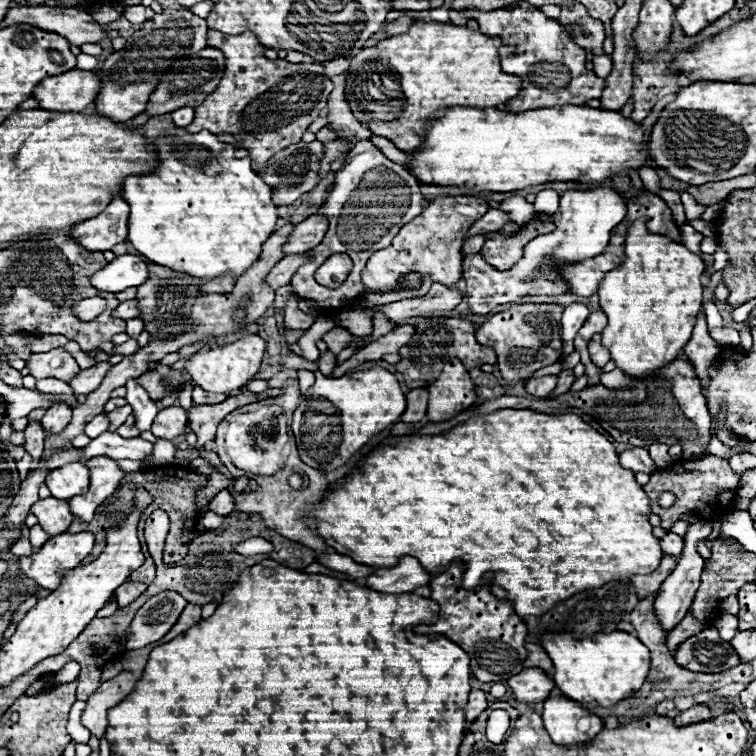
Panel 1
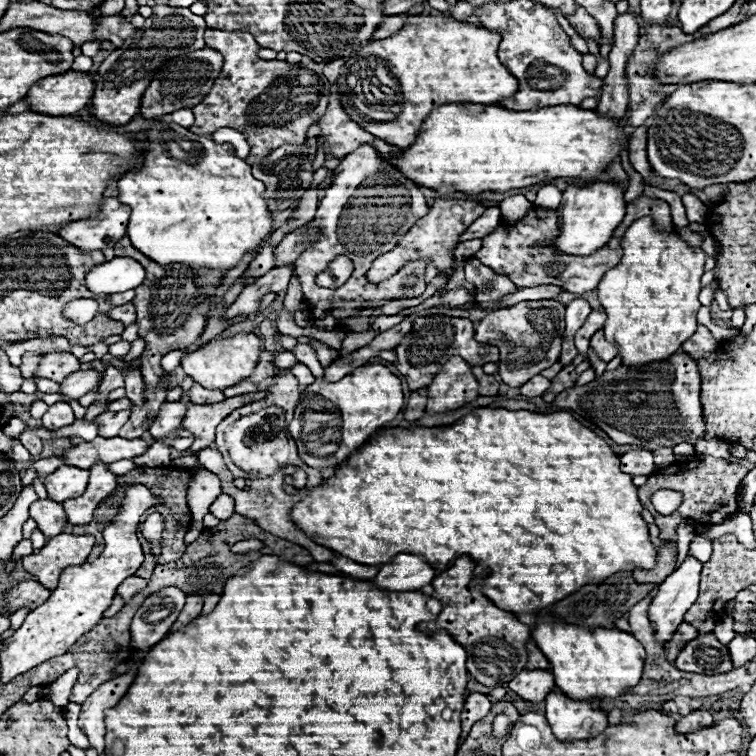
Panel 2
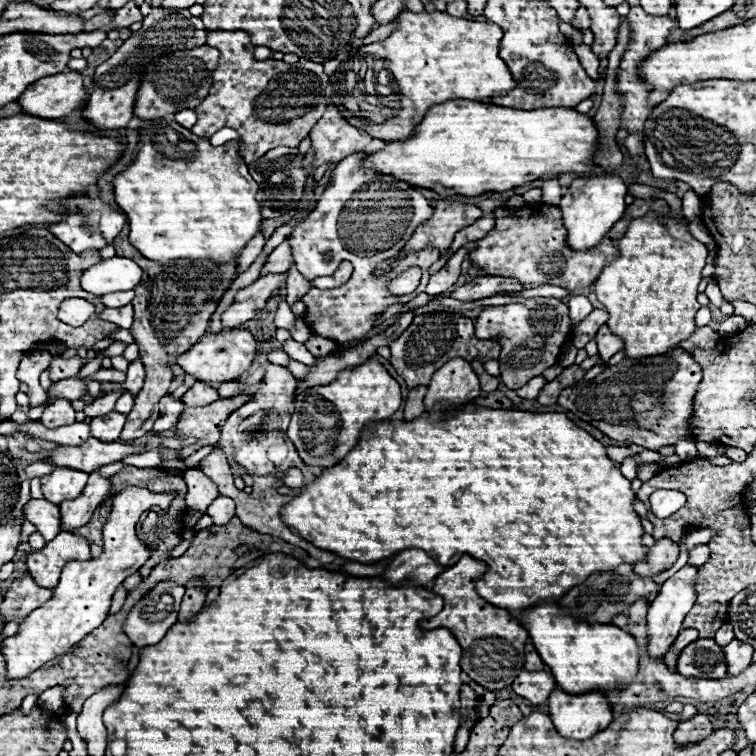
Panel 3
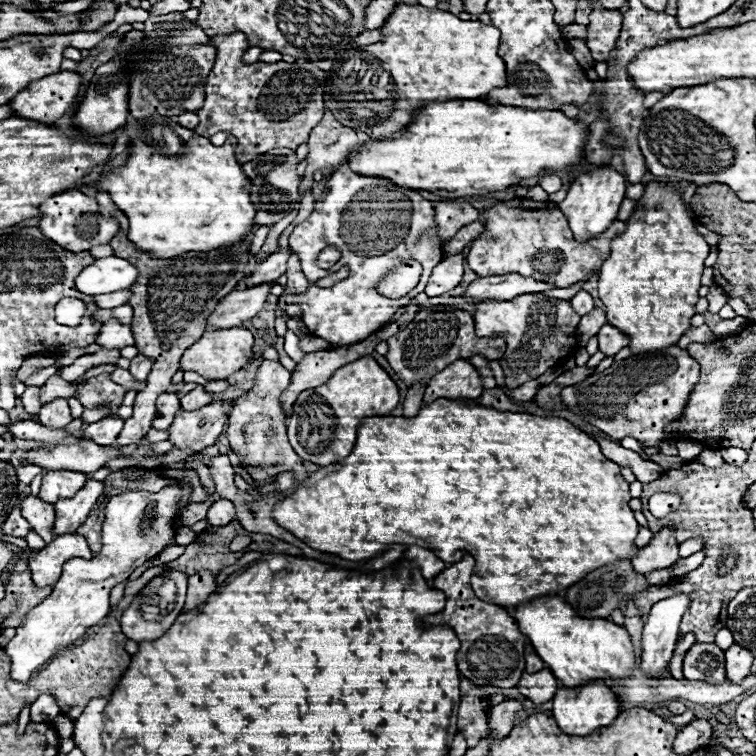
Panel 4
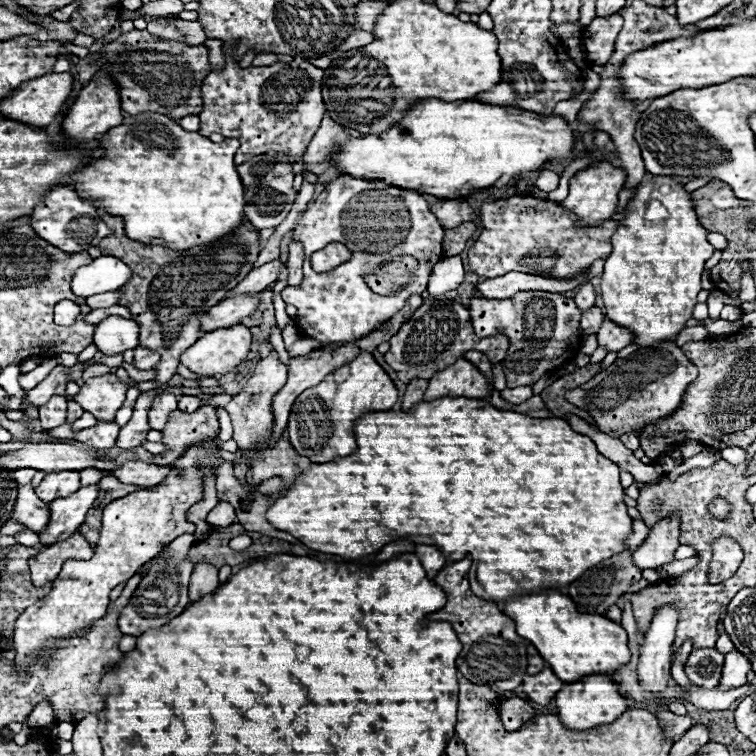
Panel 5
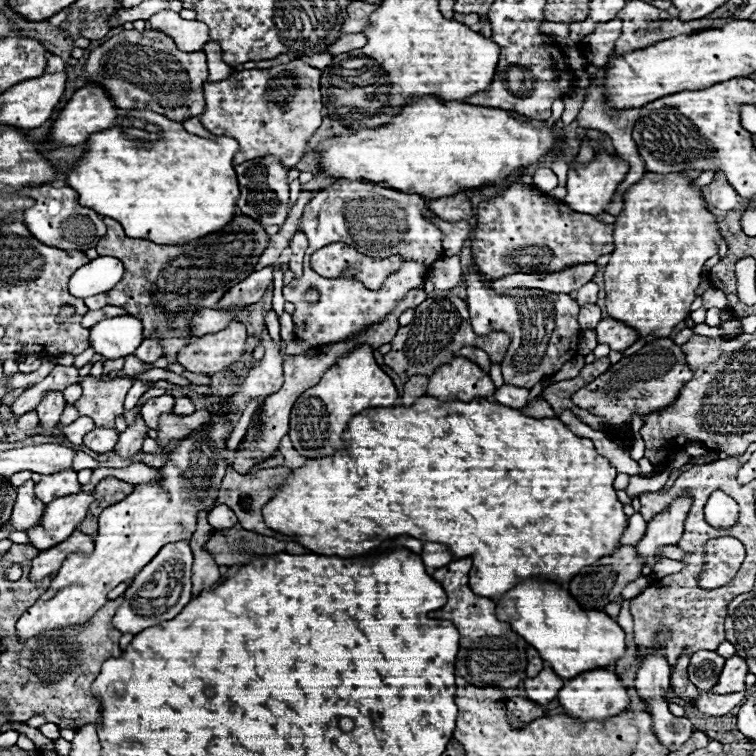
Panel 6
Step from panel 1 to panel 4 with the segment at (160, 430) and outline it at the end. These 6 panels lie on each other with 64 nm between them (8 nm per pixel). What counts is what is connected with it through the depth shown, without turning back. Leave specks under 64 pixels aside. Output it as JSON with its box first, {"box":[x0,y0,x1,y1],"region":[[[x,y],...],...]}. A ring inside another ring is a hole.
{"box":[152,394,182,430],"region":[[[162,394],[162,396],[158,396],[156,408],[158,408],[158,412],[156,412],[156,418],[152,422],[152,426],[156,430],[168,430],[170,424],[172,424],[172,418],[176,416],[176,412],[182,410],[180,408],[180,400],[178,400],[176,394]]]}

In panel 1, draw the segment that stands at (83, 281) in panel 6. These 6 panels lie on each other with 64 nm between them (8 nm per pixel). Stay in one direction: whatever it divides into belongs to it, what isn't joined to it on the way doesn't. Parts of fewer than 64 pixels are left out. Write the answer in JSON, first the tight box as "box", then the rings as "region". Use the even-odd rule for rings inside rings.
{"box":[90,254,148,292],"region":[[[122,254],[122,256],[116,256],[112,262],[108,262],[102,270],[98,270],[90,280],[92,280],[92,286],[98,290],[122,292],[130,286],[140,286],[148,280],[148,264],[138,254]]]}

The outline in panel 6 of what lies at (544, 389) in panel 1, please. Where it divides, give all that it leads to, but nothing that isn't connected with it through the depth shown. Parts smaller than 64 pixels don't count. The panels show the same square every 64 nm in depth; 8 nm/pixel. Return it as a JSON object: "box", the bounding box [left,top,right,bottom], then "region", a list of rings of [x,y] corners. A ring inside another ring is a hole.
{"box":[494,384,528,408],"region":[[[504,384],[502,388],[496,390],[494,400],[498,404],[508,406],[508,408],[522,408],[528,402],[528,390],[526,388],[518,388],[518,386]]]}

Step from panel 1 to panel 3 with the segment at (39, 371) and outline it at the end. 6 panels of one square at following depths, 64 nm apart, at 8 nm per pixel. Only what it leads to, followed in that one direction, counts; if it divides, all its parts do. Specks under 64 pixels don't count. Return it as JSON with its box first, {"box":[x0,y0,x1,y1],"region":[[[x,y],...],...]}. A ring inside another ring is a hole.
{"box":[48,356,82,380],"region":[[[52,356],[50,366],[48,366],[50,378],[54,380],[54,376],[60,376],[60,374],[74,374],[74,366],[80,366],[80,360],[82,360],[80,356],[72,356],[72,358]]]}

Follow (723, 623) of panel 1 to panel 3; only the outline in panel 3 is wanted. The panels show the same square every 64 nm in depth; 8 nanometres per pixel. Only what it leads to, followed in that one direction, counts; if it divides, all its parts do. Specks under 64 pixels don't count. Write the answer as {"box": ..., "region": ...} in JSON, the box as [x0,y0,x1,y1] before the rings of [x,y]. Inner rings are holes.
{"box":[714,624,734,646],"region":[[[722,624],[714,636],[714,640],[720,644],[720,646],[726,646],[734,640],[734,632],[732,632],[732,626],[730,624]]]}

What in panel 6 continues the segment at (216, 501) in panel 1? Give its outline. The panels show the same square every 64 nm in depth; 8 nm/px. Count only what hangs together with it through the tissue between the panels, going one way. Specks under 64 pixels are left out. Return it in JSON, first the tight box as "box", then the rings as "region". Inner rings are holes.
{"box":[208,504,238,530],"region":[[[218,504],[208,512],[208,522],[214,530],[222,530],[222,528],[232,528],[238,520],[236,520],[236,514],[228,506]]]}

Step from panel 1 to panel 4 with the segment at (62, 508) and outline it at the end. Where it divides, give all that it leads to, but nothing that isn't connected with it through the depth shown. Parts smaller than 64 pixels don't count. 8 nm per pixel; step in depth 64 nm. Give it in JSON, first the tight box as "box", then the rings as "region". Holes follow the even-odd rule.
{"box":[22,494,56,544],"region":[[[30,494],[22,502],[22,516],[30,522],[30,528],[44,538],[46,544],[54,538],[52,524],[56,522],[56,510],[54,510],[52,504],[48,504],[48,502]]]}

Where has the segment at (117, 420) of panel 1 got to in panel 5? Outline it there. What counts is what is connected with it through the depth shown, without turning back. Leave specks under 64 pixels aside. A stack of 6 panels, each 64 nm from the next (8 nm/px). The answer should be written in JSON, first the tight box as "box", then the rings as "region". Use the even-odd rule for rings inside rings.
{"box":[58,422,120,450],"region":[[[98,422],[96,426],[84,428],[78,432],[72,432],[70,428],[62,428],[62,430],[58,428],[58,434],[62,438],[74,438],[78,442],[90,444],[96,450],[110,450],[116,444],[118,430],[120,430],[120,426],[116,422]]]}

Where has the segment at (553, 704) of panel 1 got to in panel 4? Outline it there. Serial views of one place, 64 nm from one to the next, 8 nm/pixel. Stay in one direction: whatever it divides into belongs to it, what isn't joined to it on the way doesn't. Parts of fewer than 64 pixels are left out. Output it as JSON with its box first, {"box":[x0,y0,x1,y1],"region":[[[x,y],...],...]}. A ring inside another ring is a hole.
{"box":[552,682,620,736],"region":[[[588,682],[580,688],[558,688],[558,692],[552,698],[552,714],[554,720],[558,724],[558,728],[564,734],[572,734],[572,736],[588,736],[592,732],[596,732],[602,726],[608,726],[616,720],[616,716],[620,714],[620,704],[614,696],[614,692],[604,684],[604,682]]]}

